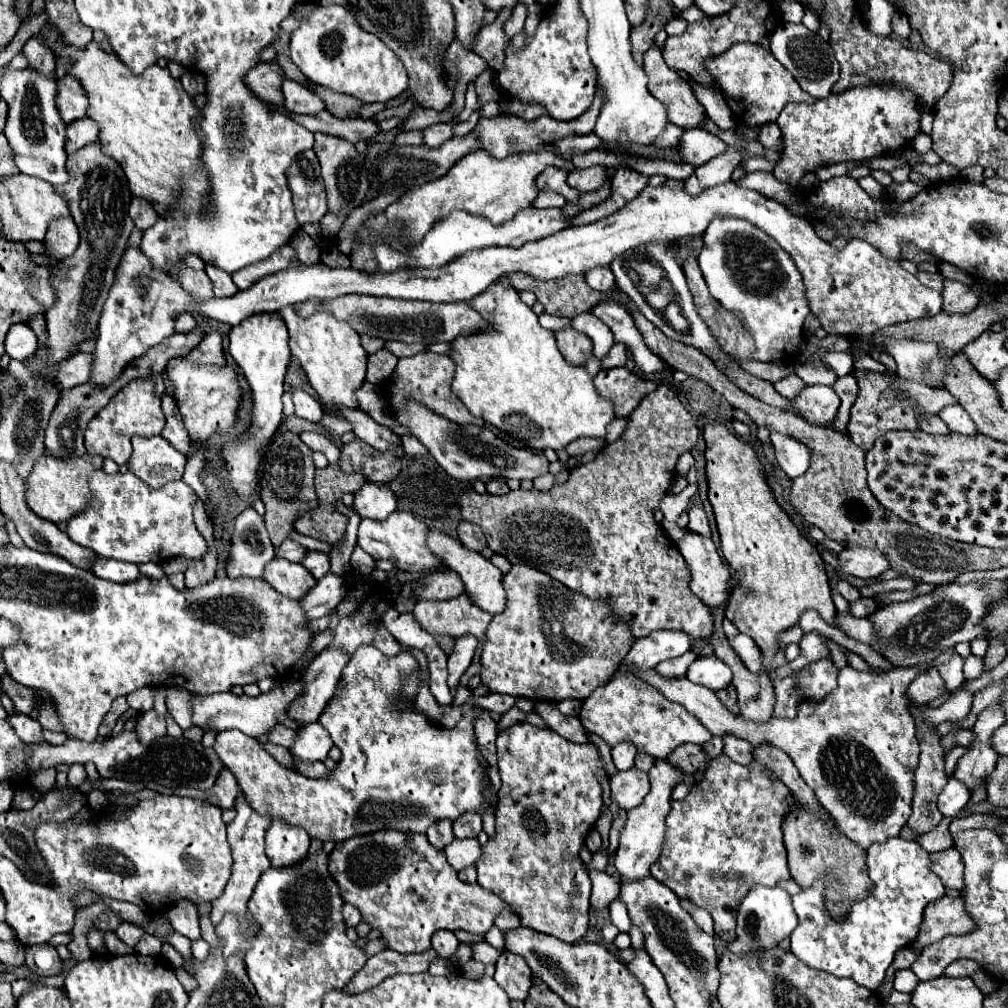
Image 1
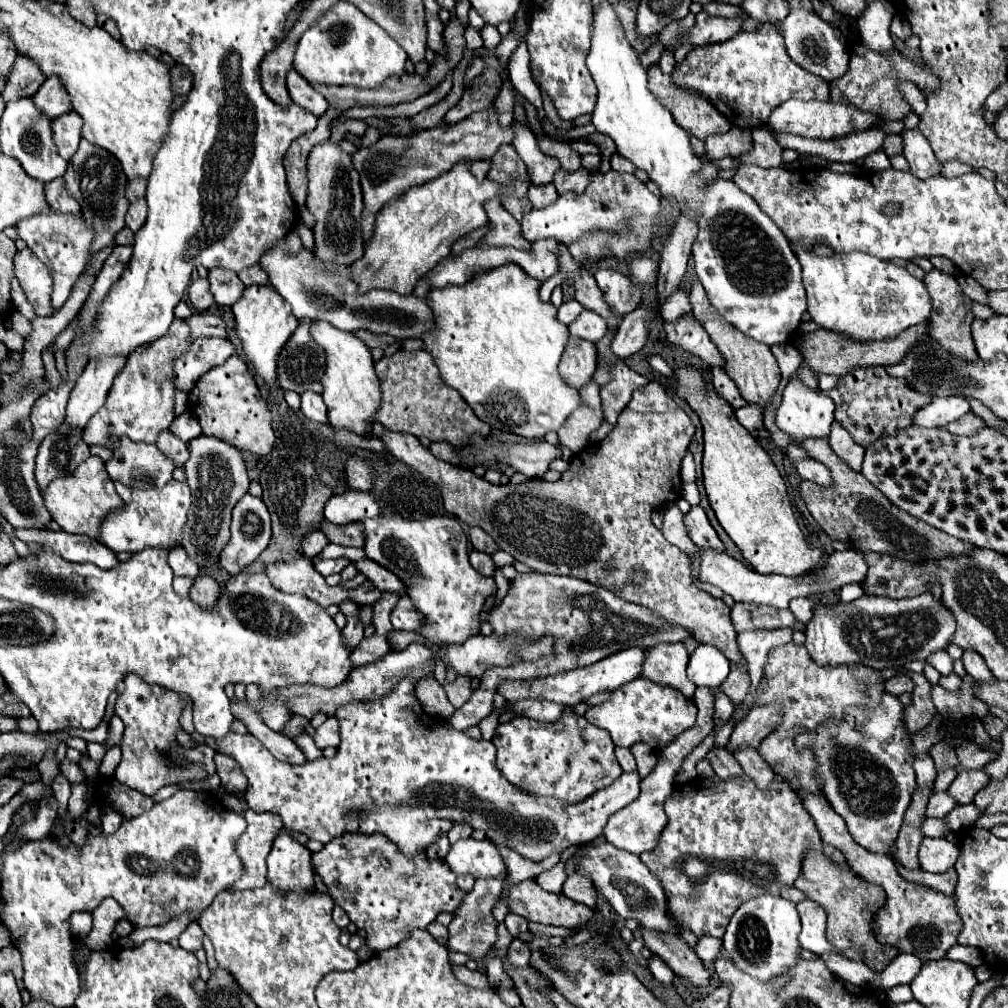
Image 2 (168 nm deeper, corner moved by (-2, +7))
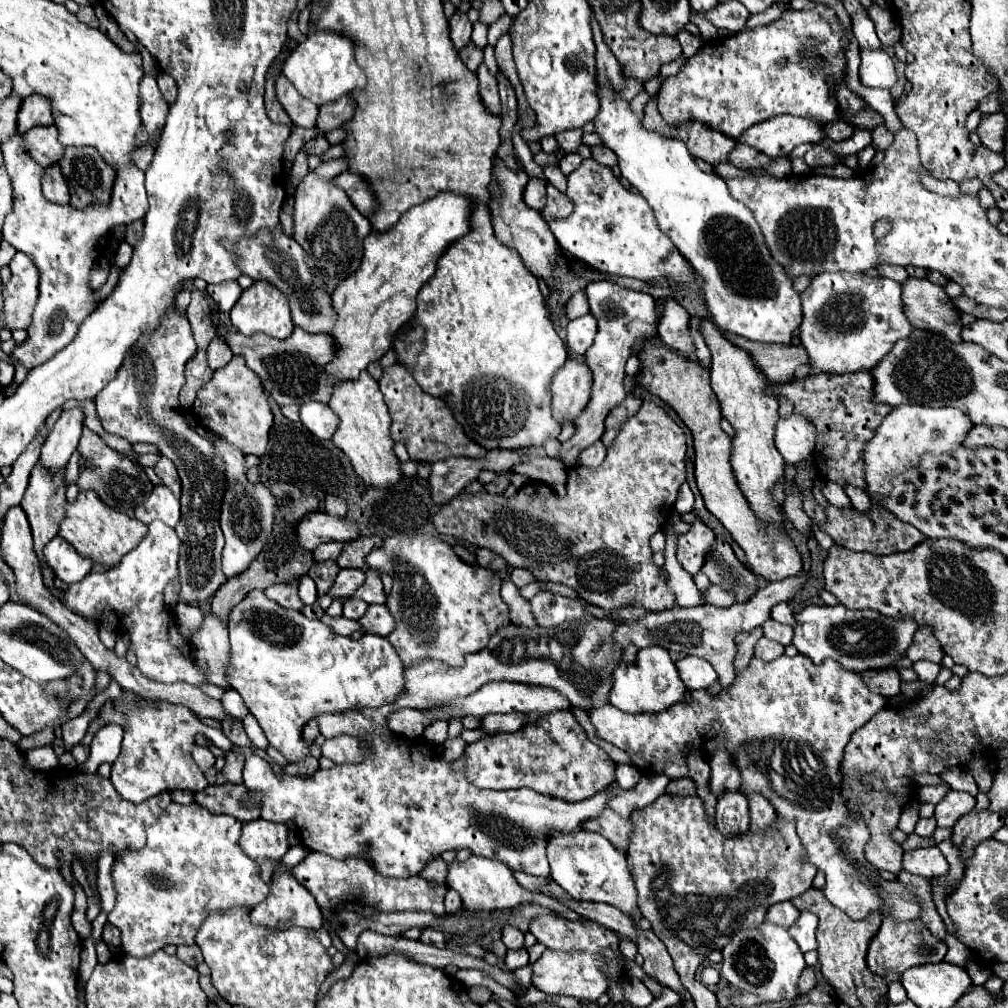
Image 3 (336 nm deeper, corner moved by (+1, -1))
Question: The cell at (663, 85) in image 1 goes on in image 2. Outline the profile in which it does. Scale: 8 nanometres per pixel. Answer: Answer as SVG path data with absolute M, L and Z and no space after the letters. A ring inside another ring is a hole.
M652 66L652 68L648 70L648 90L660 100L660 104L662 104L666 110L670 110L670 114L674 116L674 120L676 120L688 134L692 134L692 136L696 136L696 138L700 138L700 140L704 140L704 138L708 138L708 136L712 136L712 134L724 134L724 132L730 130L730 122L728 122L706 98L698 96L696 92L686 92L684 88L678 88L668 74L662 74L662 72L660 72L658 66Z

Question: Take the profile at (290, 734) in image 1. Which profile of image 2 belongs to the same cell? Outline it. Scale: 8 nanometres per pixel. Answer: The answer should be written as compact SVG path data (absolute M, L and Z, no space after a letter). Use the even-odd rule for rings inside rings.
M300 734L300 736L296 736L294 742L298 744L298 748L304 752L304 756L306 756L308 760L316 760L322 757L322 750L316 748L314 740L312 740L308 734Z

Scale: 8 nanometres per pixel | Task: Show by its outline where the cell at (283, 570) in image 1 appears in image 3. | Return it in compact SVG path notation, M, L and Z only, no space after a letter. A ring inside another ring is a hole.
M281 582L281 584L273 584L265 590L265 594L275 600L277 604L283 604L285 608L295 608L295 610L303 610L305 604L301 602L299 594L297 594L297 586L295 584L287 584L287 582Z

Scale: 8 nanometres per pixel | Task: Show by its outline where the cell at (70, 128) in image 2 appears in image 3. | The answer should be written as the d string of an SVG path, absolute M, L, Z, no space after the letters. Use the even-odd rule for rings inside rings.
M55 124L51 126L39 126L39 128L31 128L25 134L27 140L27 150L29 154L43 166L49 168L53 164L57 164L65 152L65 146L59 144L59 130L55 128Z

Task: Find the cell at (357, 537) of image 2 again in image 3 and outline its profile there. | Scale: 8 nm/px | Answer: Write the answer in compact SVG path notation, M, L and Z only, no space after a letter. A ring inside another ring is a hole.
M369 536L369 538L357 538L357 540L351 540L345 544L341 556L337 558L337 564L341 568L365 568L365 556L381 544L381 538L379 536Z

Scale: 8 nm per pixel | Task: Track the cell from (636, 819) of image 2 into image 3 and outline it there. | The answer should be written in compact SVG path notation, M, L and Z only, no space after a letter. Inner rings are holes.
M609 808L599 818L587 820L583 824L583 830L591 830L591 832L597 832L597 834L605 836L611 844L615 844L617 848L621 848L625 852L629 848L629 840L631 840L629 836L631 836L633 828L635 826L633 826L631 818L623 818L623 816L619 816L617 812L609 810Z

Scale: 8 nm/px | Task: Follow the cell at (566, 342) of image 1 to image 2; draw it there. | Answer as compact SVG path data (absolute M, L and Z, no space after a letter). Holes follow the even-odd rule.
M570 338L558 364L560 378L576 390L584 388L592 380L592 374L596 370L596 358L596 346L592 342Z

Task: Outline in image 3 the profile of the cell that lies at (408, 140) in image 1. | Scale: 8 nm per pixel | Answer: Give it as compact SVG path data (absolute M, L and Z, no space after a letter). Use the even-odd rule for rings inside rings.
M467 44L465 48L461 48L461 50L459 50L459 56L461 56L461 60L467 64L467 68L474 73L477 71L477 66L483 62L483 50L475 48L473 44Z

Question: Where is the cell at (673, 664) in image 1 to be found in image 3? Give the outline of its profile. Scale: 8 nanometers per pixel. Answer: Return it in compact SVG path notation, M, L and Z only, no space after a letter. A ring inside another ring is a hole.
M649 646L637 652L635 662L625 664L621 662L613 672L613 684L609 692L609 702L629 714L635 712L659 712L667 710L671 704L677 704L683 700L687 688L681 682L681 676L677 672L675 662L671 660L669 652L659 646Z

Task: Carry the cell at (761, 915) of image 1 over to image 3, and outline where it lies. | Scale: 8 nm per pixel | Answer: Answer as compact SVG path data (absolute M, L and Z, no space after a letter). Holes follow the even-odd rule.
M763 922L755 928L741 928L731 936L731 942L723 948L723 968L721 976L739 988L759 994L765 1000L793 1000L797 998L797 980L805 970L803 952L791 940L789 928L777 926L771 922Z

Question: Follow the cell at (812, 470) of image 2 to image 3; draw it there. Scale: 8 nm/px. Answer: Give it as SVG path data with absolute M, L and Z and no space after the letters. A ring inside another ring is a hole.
M825 482L825 484L823 484L823 496L825 496L825 500L827 500L829 504L839 506L839 508L845 508L845 506L851 504L849 498L847 498L847 494L843 492L843 486L839 486L839 484Z

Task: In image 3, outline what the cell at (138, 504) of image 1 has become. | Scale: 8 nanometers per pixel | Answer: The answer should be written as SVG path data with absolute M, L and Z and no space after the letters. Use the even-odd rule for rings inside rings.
M157 486L147 504L135 508L135 518L143 524L151 524L151 520L167 522L167 526L175 526L179 522L179 500L165 486Z

